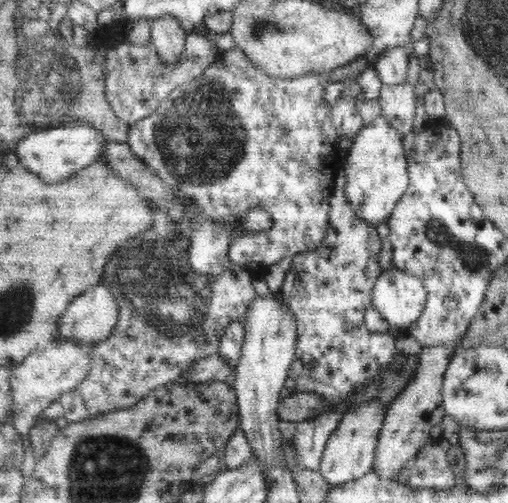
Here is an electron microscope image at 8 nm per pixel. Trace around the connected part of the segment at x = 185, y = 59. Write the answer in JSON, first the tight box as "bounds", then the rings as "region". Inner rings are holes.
{"bounds":[103,31,218,126],"region":[[[191,31],[185,37],[185,49],[176,63],[166,65],[158,57],[152,39],[146,47],[138,49],[108,49],[105,53],[103,95],[112,107],[112,112],[128,126],[152,116],[178,85],[192,81],[204,73],[204,69],[215,61],[218,55],[216,43],[208,42],[200,33]]]}

